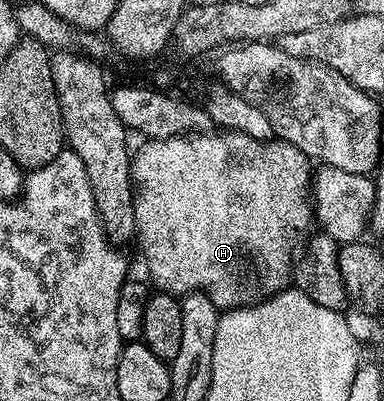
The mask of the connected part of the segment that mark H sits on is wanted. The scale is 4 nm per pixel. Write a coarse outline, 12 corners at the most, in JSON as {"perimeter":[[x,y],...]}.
{"perimeter":[[242,132],[131,156],[154,289],[290,287],[310,157]]}

